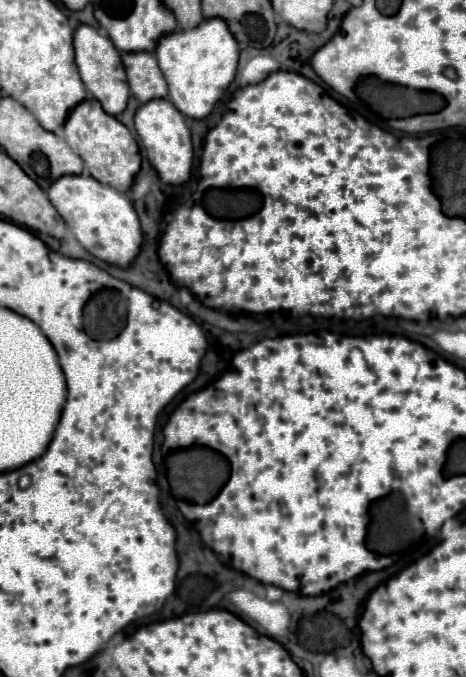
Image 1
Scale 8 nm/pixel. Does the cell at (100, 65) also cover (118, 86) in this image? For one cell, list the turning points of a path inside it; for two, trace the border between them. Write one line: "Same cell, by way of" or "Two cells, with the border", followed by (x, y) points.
Same cell, by way of (108, 78)

